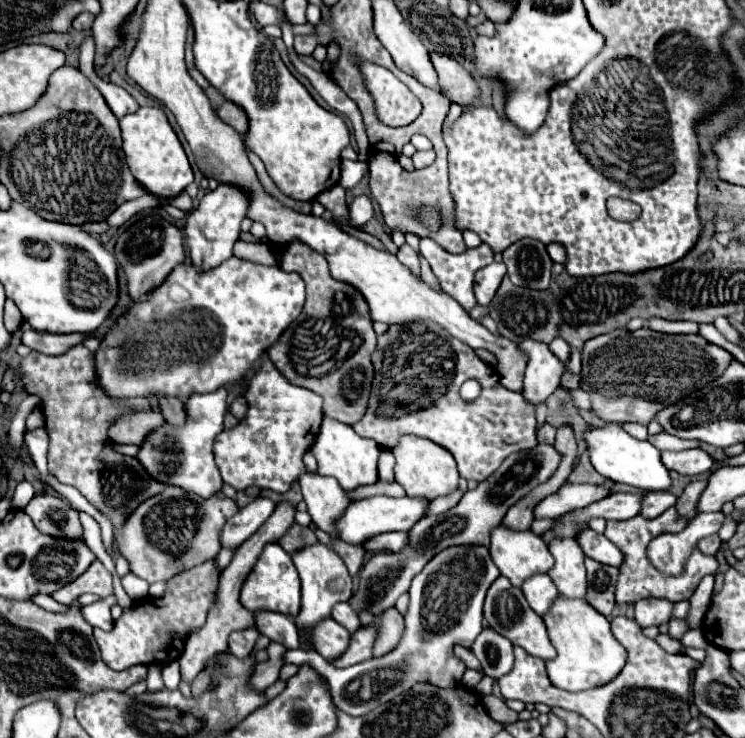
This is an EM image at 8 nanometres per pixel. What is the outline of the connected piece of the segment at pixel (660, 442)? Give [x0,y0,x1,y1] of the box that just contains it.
[648,433,702,451]

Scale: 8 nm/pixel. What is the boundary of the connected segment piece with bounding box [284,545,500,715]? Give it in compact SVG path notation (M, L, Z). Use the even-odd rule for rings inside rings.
M460 545L460 547L450 547L440 551L436 557L432 557L426 567L414 577L412 587L410 587L410 607L408 613L404 617L406 621L406 631L404 637L400 641L400 645L390 651L384 657L374 657L368 661L362 661L358 665L346 667L346 669L338 669L332 663L328 663L326 659L322 659L322 655L318 655L316 651L306 653L304 649L294 649L294 651L286 651L284 655L284 663L294 663L294 665L302 665L306 661L310 661L310 665L320 673L326 675L326 681L330 683L330 693L332 699L336 703L336 707L348 715L366 715L370 713L374 707L392 701L396 695L408 691L414 683L418 681L426 681L426 683L434 683L438 687L454 687L460 685L462 673L466 669L466 665L454 657L452 647L456 643L470 647L474 643L474 639L478 637L478 633L482 631L482 603L484 603L484 595L488 591L488 587L494 583L494 579L500 575L498 567L492 563L488 547L482 545Z

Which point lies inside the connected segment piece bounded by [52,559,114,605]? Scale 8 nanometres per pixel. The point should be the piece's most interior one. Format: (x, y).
(96, 579)

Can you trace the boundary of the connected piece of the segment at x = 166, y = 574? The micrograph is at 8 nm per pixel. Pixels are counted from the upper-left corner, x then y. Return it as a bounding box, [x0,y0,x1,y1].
[118,487,238,583]

